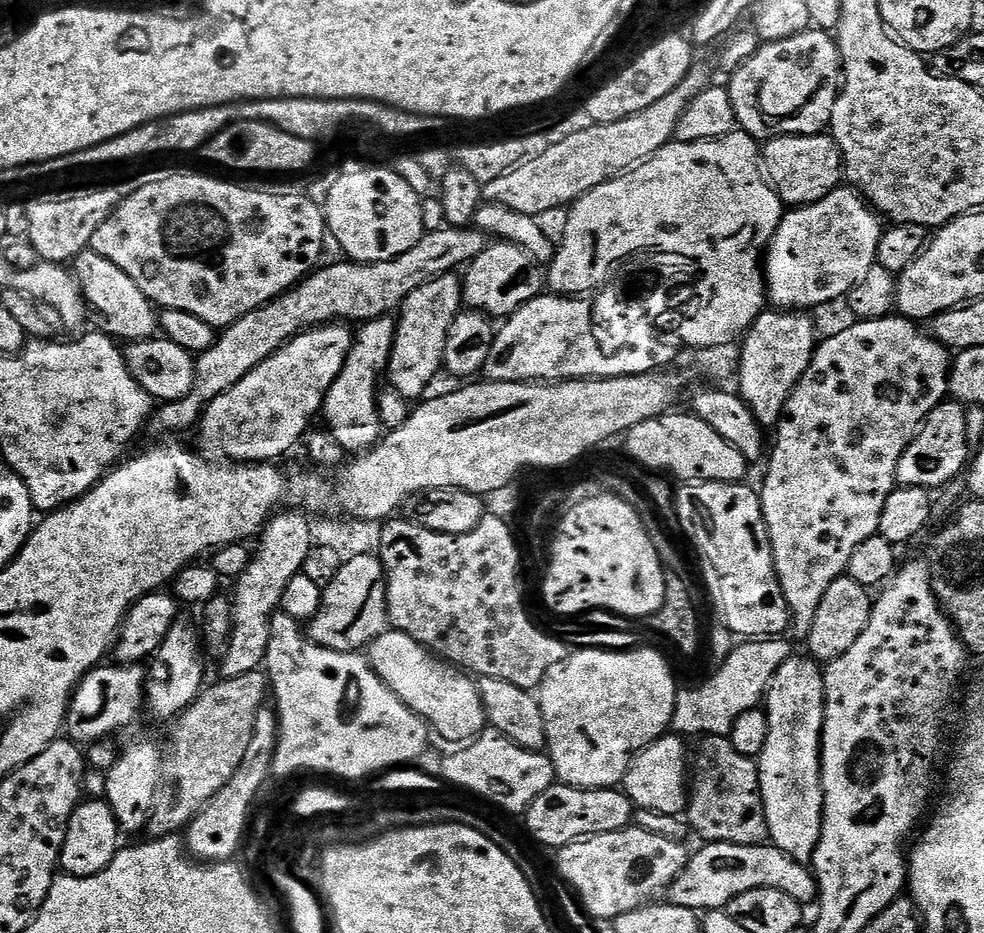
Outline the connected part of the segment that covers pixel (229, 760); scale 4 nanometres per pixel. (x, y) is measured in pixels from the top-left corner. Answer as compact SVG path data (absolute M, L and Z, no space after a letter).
M257 670L250 674L242 674L238 678L229 680L217 679L217 684L209 683L200 692L196 701L184 709L179 716L175 717L172 728L172 764L170 760L170 772L172 768L172 780L176 783L176 805L172 812L157 810L153 812L150 828L156 836L166 836L177 831L176 827L187 825L190 820L200 811L205 803L218 794L220 790L234 776L238 766L249 749L250 740L254 737L255 719L258 718L260 708L265 707L267 698L270 696L270 681L263 671Z

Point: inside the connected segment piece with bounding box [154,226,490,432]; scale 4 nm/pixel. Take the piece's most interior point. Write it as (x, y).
(344, 292)

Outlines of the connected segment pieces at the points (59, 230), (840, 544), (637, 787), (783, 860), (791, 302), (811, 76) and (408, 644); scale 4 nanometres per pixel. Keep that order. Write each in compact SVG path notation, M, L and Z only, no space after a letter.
M104 188L101 192L84 192L81 196L27 201L29 218L27 241L36 248L37 257L43 263L67 263L91 245L98 226L102 226L102 222L109 217L121 199L121 193L116 193L112 188Z
M889 314L877 320L861 320L853 325L853 328L844 328L841 332L834 333L829 340L819 341L806 374L802 374L798 386L790 394L788 404L784 407L784 415L780 417L780 423L775 429L776 445L773 448L771 445L770 455L766 460L768 473L764 476L764 488L759 489L760 505L768 527L778 582L782 586L782 594L786 594L788 609L792 611L790 628L793 633L796 631L800 638L807 637L810 626L814 626L814 614L822 602L822 594L830 590L830 582L847 573L850 558L854 558L854 550L858 550L858 546L862 546L866 538L879 533L882 506L886 506L886 498L890 498L890 494L897 487L896 471L902 454L906 454L910 442L920 431L930 413L949 395L948 377L952 370L953 357L949 349L941 344L931 331L924 329L923 332L920 329L923 327L917 321L899 314Z
M665 734L648 748L635 753L632 765L623 778L622 788L637 809L671 816L680 816L687 809L690 788L686 783L686 773L690 768L690 756L684 753L684 744L685 737Z
M765 842L754 846L737 844L705 843L691 853L688 865L678 874L678 878L666 889L667 903L693 910L724 910L738 894L746 894L755 888L777 888L790 898L799 900L801 905L815 901L818 885L815 875L808 864L791 860L780 848Z
M837 186L826 198L813 204L785 211L780 224L772 233L762 264L766 281L766 296L780 310L813 310L831 300L843 301L853 286L862 282L876 264L876 251L882 235L882 220L871 204L851 186Z
M809 30L799 32L790 38L782 38L781 40L770 40L761 43L760 49L756 51L754 56L747 60L742 66L738 66L738 70L731 73L730 82L727 81L726 87L730 94L730 102L734 102L734 114L736 115L736 123L739 131L744 132L747 136L751 136L757 142L767 142L773 136L818 136L821 135L831 125L832 115L834 114L834 102L840 97L842 87L842 61L840 58L840 47L836 45L835 39L827 32L819 30Z
M395 630L383 632L377 640L372 641L366 655L372 668L387 682L388 688L414 709L435 735L437 732L446 743L452 744L448 746L463 746L485 731L486 717L479 683L467 671L461 670L457 665L449 664L435 652L428 651L424 645L410 638L410 634Z

